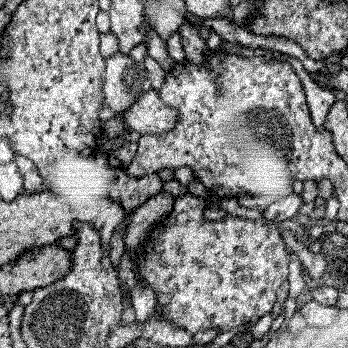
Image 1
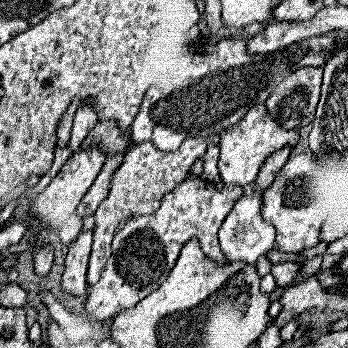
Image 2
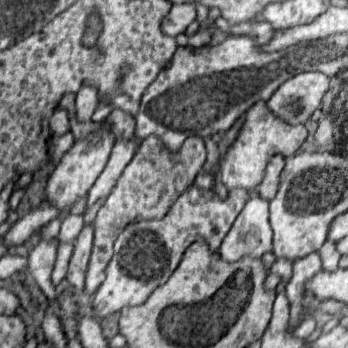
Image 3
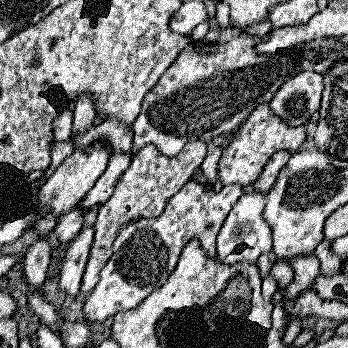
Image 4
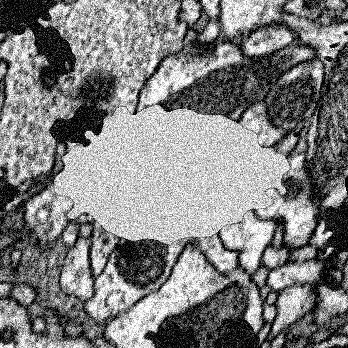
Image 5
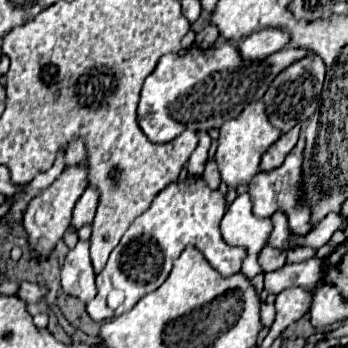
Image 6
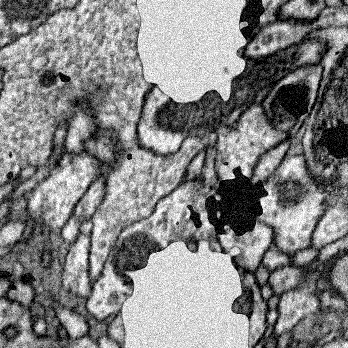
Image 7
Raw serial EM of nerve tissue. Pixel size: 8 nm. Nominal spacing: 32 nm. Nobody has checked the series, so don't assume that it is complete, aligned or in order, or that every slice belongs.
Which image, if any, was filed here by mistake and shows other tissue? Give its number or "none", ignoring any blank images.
1

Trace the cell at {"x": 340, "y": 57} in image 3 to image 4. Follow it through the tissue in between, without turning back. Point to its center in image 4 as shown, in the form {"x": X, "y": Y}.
{"x": 211, "y": 92}

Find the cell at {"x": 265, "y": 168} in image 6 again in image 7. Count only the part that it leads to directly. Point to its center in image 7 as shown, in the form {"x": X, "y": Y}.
{"x": 270, "y": 162}

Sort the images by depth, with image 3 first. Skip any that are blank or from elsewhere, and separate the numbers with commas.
3, 4, 2, 7, 5, 6

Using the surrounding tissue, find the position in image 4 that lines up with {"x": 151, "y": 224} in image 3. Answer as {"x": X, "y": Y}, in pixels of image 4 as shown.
{"x": 152, "y": 223}

